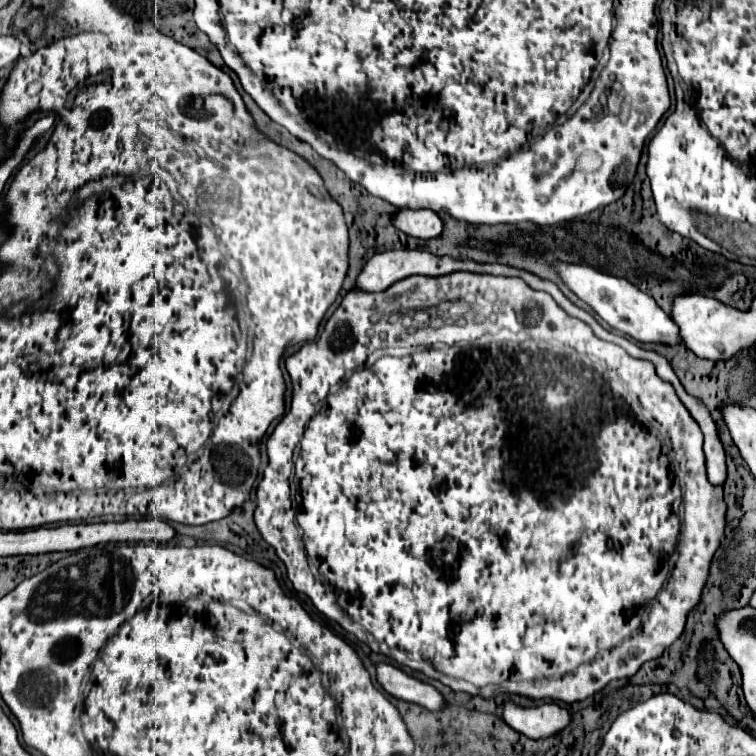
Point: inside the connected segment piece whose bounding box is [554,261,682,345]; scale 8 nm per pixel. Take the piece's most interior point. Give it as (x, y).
(622, 305)

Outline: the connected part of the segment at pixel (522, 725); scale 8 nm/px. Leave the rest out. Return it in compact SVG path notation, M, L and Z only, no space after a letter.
M508 703L504 707L502 719L516 729L518 733L530 737L530 739L546 739L556 733L560 733L564 727L570 725L572 715L568 709L558 707L554 703L538 705L538 707L518 707L514 703Z

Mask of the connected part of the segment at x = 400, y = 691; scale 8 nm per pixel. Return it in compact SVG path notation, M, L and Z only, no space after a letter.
M386 663L376 665L376 673L378 673L380 685L398 699L422 705L430 711L438 711L438 709L442 711L446 707L446 701L436 687L428 683L420 683L418 679L406 675L394 665L386 665Z

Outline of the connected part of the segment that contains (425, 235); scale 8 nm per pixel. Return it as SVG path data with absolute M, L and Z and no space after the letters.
M400 209L392 215L392 223L396 229L418 239L432 239L442 233L442 221L432 209Z

